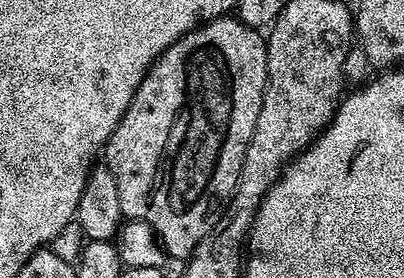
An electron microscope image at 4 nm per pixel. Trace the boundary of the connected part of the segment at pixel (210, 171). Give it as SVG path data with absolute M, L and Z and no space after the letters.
M236 16L213 18L210 22L205 22L204 25L188 32L180 40L176 40L176 44L172 44L154 61L154 65L144 76L140 88L136 88L120 124L116 124L112 136L106 141L104 164L110 169L112 176L116 176L116 189L120 192L120 208L123 215L127 219L151 226L167 255L185 260L189 259L198 247L199 242L210 233L210 228L216 221L216 215L223 209L224 203L233 198L234 189L237 188L242 175L246 146L252 140L252 132L256 132L256 120L260 120L260 108L265 91L266 38L257 29L243 24Z

